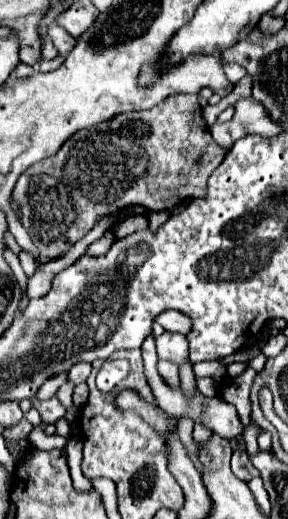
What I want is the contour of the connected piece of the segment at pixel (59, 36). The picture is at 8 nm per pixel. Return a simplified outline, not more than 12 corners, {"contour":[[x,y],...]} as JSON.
{"contour":[[51,24],[47,34],[59,54],[67,56],[75,38]]}

